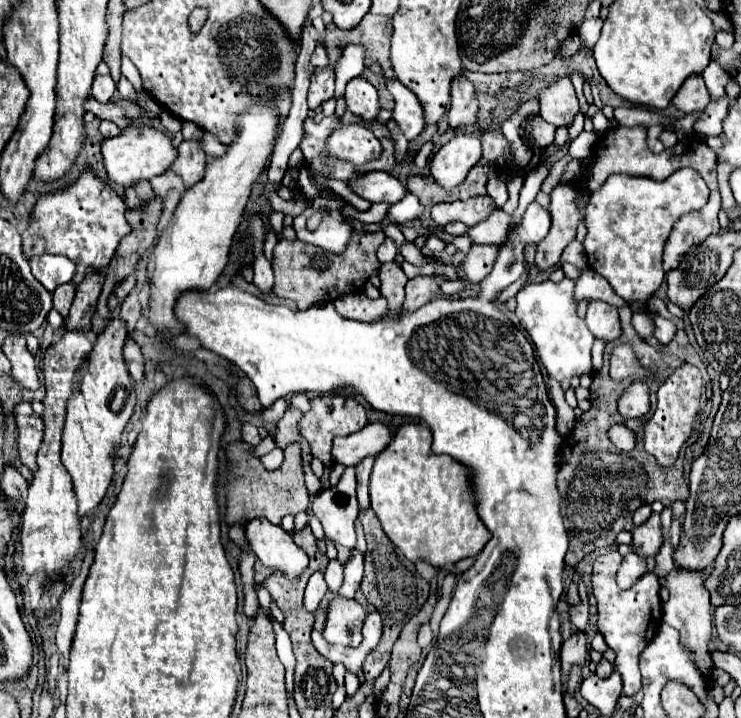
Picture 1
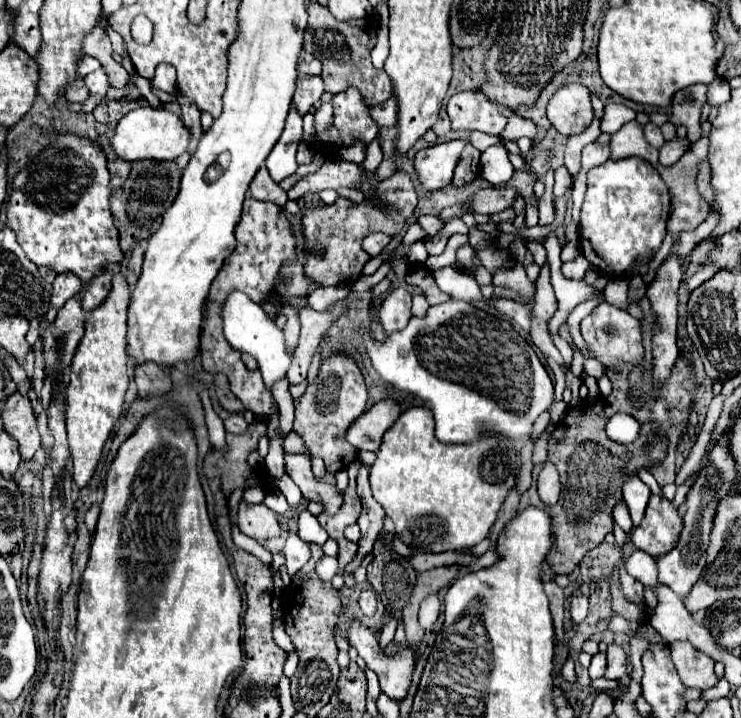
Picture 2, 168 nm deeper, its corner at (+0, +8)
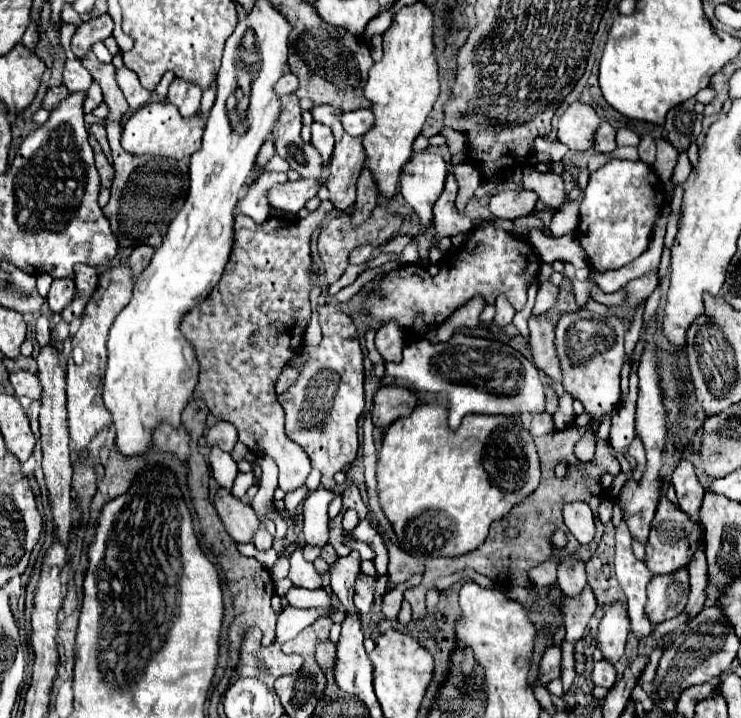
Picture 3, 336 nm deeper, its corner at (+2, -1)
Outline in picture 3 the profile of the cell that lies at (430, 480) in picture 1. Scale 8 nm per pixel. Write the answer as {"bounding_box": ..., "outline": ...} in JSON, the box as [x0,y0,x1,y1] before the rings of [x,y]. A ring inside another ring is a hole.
{"bounding_box":[377,401,539,557],"outline":[[[425,401],[419,403],[413,413],[409,417],[401,417],[397,421],[391,423],[391,427],[385,431],[383,435],[383,443],[379,449],[379,461],[377,461],[377,493],[379,493],[379,503],[389,519],[389,523],[393,525],[393,531],[397,533],[397,541],[401,545],[403,551],[407,551],[413,557],[457,557],[457,555],[465,555],[473,549],[477,549],[489,531],[489,525],[493,521],[503,519],[517,503],[525,501],[539,485],[539,455],[533,443],[533,437],[527,429],[523,429],[519,417],[511,417],[511,415],[465,415],[459,429],[451,431],[447,425],[447,407],[437,403],[437,401]]]}

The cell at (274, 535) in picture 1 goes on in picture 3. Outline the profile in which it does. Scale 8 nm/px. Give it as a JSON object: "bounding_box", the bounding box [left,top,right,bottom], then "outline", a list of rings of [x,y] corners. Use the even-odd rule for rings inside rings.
{"bounding_box":[213,489,259,543],"outline":[[[217,489],[215,501],[213,501],[219,519],[223,521],[227,533],[237,541],[237,543],[249,543],[253,533],[259,527],[259,519],[251,505],[247,501],[237,499],[229,489]]]}

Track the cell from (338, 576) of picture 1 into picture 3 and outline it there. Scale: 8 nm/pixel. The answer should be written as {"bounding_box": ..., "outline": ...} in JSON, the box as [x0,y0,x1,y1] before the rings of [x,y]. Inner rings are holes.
{"bounding_box":[287,551,323,589],"outline":[[[301,551],[293,553],[293,557],[291,557],[291,569],[289,569],[287,577],[291,579],[293,585],[305,587],[305,589],[319,589],[321,583],[323,583],[321,575],[315,571],[313,563],[309,563],[309,561],[305,561],[301,557]]]}

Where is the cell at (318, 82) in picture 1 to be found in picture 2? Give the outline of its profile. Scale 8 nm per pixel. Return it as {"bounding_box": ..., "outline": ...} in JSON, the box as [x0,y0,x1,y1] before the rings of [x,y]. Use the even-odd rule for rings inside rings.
{"bounding_box":[293,76,325,114],"outline":[[[301,76],[297,80],[297,90],[295,90],[295,96],[293,96],[293,102],[299,110],[299,114],[307,114],[313,104],[317,104],[321,100],[325,92],[325,86],[323,86],[323,78],[321,76]]]}

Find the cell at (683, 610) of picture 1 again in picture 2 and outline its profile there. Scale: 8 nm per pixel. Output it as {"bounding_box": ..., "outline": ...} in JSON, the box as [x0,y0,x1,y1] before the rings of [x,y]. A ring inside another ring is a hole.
{"bounding_box":[669,640,717,690],"outline":[[[677,640],[669,644],[669,648],[671,648],[673,664],[677,666],[677,672],[683,684],[687,684],[687,688],[707,690],[717,684],[717,678],[713,672],[715,662],[707,654],[703,654],[691,642],[685,642],[685,640]]]}

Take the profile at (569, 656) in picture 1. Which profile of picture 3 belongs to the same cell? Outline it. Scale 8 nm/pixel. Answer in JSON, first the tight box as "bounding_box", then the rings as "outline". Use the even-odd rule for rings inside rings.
{"bounding_box":[557,557,585,595],"outline":[[[565,557],[557,567],[557,583],[567,595],[577,595],[585,587],[585,563],[575,557]]]}

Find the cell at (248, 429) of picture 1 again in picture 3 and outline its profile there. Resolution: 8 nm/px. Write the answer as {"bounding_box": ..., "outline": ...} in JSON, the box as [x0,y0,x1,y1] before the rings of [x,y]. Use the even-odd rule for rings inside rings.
{"bounding_box":[205,421,237,453],"outline":[[[217,421],[209,429],[205,441],[207,441],[207,447],[219,447],[219,449],[231,453],[233,447],[235,447],[235,443],[237,443],[237,429],[231,423]]]}

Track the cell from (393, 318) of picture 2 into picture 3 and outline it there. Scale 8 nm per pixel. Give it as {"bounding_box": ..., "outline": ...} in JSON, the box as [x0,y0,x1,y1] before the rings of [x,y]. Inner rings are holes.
{"bounding_box":[375,321,405,363],"outline":[[[393,321],[387,325],[381,325],[375,335],[375,345],[383,361],[387,363],[401,363],[401,351],[405,347],[405,333],[401,333],[401,327]]]}

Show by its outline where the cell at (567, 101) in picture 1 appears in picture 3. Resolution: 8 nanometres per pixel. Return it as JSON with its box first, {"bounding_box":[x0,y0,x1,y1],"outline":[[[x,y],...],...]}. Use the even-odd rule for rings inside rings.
{"bounding_box":[559,103,601,151],"outline":[[[573,103],[559,119],[559,141],[571,151],[589,151],[593,147],[595,131],[599,129],[601,119],[595,109],[587,103]]]}

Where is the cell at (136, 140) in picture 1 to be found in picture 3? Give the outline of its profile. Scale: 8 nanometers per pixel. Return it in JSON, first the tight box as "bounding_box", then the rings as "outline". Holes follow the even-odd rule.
{"bounding_box":[121,101,205,159],"outline":[[[153,101],[153,103],[147,103],[145,107],[137,109],[125,121],[121,145],[125,151],[129,151],[133,155],[161,155],[161,157],[183,159],[183,157],[193,155],[197,149],[201,149],[203,129],[205,129],[205,121],[201,119],[201,115],[183,117],[173,103]]]}

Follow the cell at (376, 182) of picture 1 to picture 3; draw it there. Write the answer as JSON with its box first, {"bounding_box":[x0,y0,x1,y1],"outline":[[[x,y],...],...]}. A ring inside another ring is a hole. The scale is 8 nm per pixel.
{"bounding_box":[267,179,325,215],"outline":[[[299,179],[295,183],[287,181],[283,185],[275,185],[267,191],[267,201],[273,209],[281,209],[285,213],[297,215],[299,209],[317,193],[317,185],[325,183],[321,181],[309,181],[309,179]]]}

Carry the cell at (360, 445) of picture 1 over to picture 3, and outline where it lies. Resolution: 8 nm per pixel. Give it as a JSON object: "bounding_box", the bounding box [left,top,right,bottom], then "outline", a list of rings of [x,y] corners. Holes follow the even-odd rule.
{"bounding_box":[373,385,419,431],"outline":[[[383,385],[375,393],[373,423],[385,431],[395,419],[411,415],[411,411],[415,409],[417,403],[419,403],[419,397],[413,391],[409,391],[405,387]]]}

